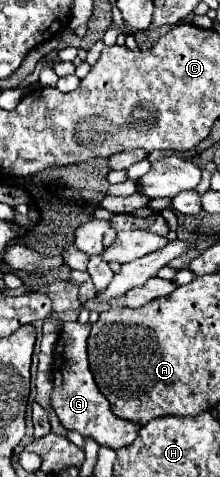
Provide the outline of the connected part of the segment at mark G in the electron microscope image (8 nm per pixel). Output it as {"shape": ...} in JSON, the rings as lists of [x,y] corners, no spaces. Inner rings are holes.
{"shape":[[[74,321],[74,323],[64,323],[62,333],[58,335],[58,343],[54,349],[54,367],[52,367],[52,377],[54,377],[52,407],[56,409],[56,415],[66,429],[74,429],[84,437],[94,437],[100,445],[116,451],[130,445],[136,437],[136,431],[140,431],[142,425],[116,417],[108,405],[108,399],[98,391],[98,385],[88,367],[88,355],[86,355],[88,333],[90,333],[90,323],[82,325]]]}

